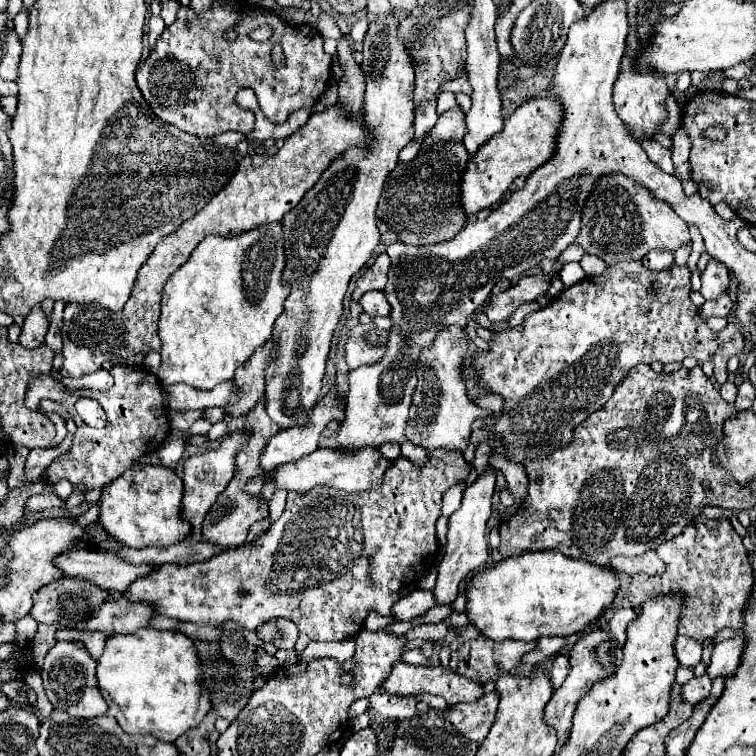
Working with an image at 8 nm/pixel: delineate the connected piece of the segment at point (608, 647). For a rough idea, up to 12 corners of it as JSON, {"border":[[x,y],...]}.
{"border":[[608,633],[572,647],[570,673],[544,707],[544,723],[568,741],[578,701],[622,663]]}

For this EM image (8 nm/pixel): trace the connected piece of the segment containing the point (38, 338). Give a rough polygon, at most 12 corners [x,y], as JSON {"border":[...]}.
{"border":[[36,305],[24,319],[20,345],[34,349],[44,343],[48,317]]}

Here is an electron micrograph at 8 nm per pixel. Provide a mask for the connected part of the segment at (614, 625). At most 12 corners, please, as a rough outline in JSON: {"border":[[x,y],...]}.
{"border":[[620,609],[610,619],[610,633],[622,647],[634,609]]}

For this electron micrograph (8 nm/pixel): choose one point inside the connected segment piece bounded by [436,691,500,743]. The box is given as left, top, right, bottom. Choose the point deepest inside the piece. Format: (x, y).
(473, 720)

